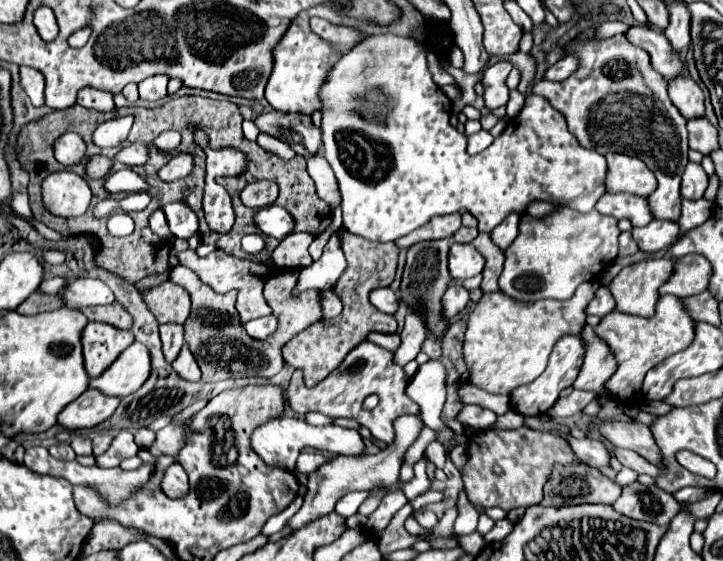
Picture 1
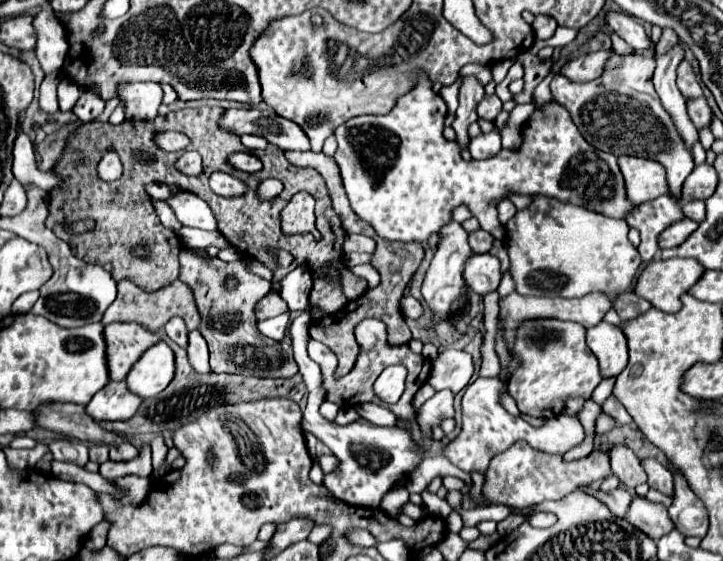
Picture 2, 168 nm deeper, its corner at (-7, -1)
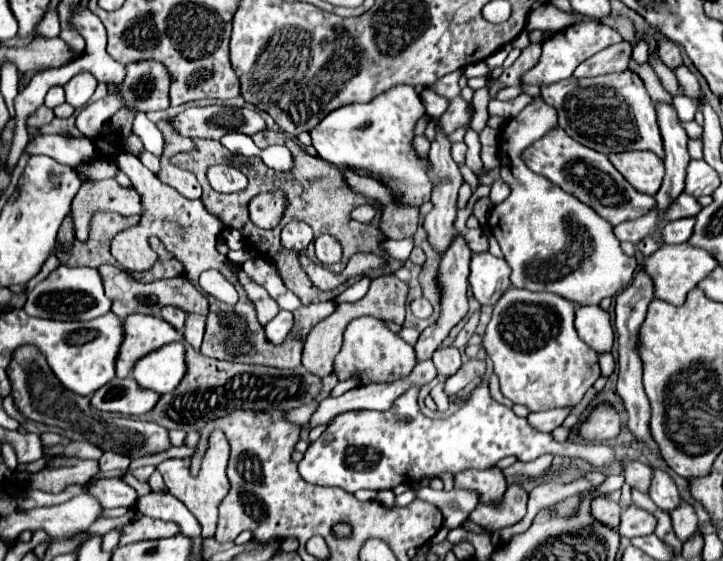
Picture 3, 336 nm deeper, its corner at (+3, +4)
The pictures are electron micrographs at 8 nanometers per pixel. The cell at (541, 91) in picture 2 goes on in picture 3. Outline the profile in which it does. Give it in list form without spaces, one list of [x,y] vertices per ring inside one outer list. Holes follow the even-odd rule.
[[[535,96],[531,104],[527,104],[509,124],[501,130],[499,158],[501,158],[501,178],[511,188],[511,194],[505,202],[497,204],[489,216],[489,228],[497,238],[507,264],[511,266],[511,284],[515,288],[537,290],[537,292],[553,292],[573,302],[581,304],[599,304],[603,298],[613,298],[633,280],[635,258],[629,258],[613,234],[613,226],[603,220],[595,210],[575,200],[571,194],[561,192],[561,188],[553,186],[547,178],[531,172],[523,162],[523,150],[545,136],[551,128],[557,126],[557,112],[553,106],[545,104],[541,96]]]

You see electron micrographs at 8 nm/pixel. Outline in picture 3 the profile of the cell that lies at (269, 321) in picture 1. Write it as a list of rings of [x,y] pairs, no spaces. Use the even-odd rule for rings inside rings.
[[[281,310],[273,320],[269,320],[265,324],[265,334],[267,334],[269,342],[281,344],[285,340],[285,336],[291,332],[291,328],[293,328],[293,314]]]

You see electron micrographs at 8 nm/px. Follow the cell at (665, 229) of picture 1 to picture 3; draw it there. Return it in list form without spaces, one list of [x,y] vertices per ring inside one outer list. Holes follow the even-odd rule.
[[[683,218],[683,220],[669,222],[661,228],[661,240],[665,244],[683,244],[693,232],[693,224],[695,224],[695,218]]]

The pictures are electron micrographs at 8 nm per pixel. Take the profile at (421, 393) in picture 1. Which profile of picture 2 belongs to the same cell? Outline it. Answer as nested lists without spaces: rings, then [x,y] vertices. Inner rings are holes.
[[[449,349],[443,351],[431,365],[431,377],[427,379],[429,385],[439,389],[451,389],[459,393],[473,377],[473,361],[467,351]]]

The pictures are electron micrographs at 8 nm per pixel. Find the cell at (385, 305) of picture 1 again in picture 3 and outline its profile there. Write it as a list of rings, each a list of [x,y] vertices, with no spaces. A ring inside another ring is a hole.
[[[417,298],[417,300],[409,302],[409,308],[411,308],[413,316],[417,316],[417,318],[429,318],[431,312],[433,312],[431,304],[425,298]]]

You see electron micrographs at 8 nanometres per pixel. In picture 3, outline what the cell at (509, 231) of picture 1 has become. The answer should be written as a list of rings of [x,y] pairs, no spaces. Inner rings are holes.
[[[501,178],[495,180],[493,186],[491,186],[491,194],[489,194],[491,204],[497,206],[497,204],[501,204],[507,196],[509,196],[509,186],[505,186],[505,182],[501,182]]]

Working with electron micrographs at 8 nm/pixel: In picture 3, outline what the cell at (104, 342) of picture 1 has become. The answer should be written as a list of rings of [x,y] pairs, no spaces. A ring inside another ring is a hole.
[[[129,314],[123,320],[123,328],[125,328],[123,342],[115,360],[117,378],[127,378],[133,364],[151,350],[183,338],[163,318],[155,318],[147,314]]]

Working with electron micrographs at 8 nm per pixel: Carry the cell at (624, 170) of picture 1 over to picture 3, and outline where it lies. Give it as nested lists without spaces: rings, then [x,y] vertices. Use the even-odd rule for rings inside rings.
[[[621,152],[609,154],[611,164],[639,192],[655,196],[663,180],[663,162],[653,152]]]

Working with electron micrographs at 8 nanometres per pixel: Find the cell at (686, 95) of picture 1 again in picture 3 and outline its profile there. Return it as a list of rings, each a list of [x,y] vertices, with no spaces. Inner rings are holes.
[[[659,40],[657,42],[659,46],[659,54],[661,54],[661,60],[665,62],[665,66],[669,66],[671,70],[683,66],[683,58],[681,58],[681,50],[677,44],[673,44],[671,40]]]

